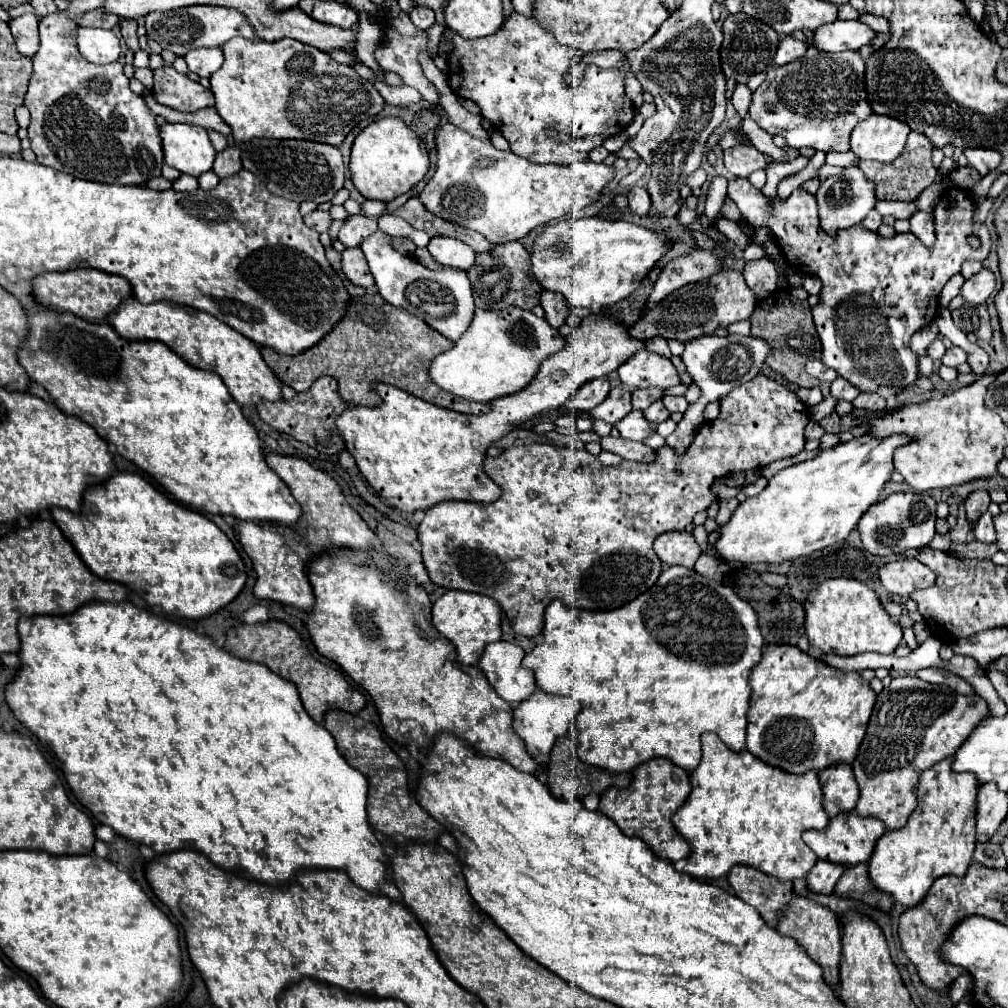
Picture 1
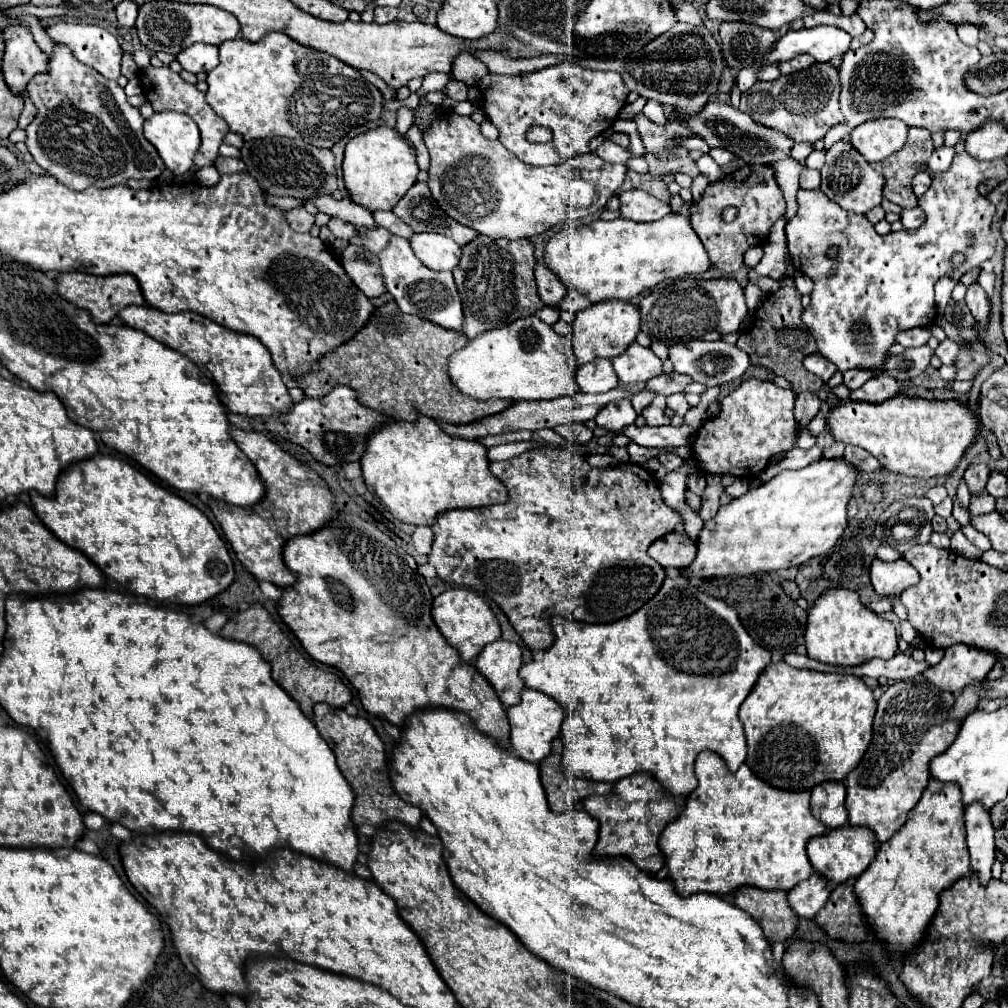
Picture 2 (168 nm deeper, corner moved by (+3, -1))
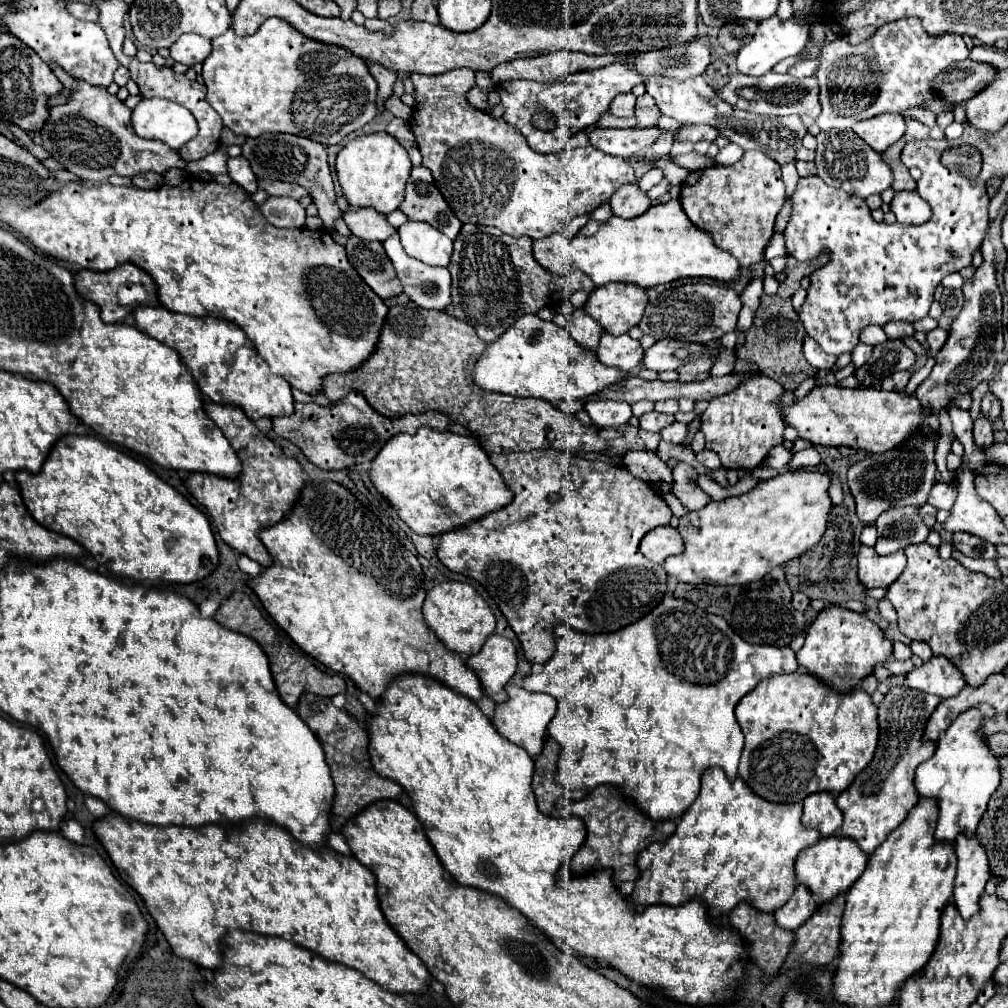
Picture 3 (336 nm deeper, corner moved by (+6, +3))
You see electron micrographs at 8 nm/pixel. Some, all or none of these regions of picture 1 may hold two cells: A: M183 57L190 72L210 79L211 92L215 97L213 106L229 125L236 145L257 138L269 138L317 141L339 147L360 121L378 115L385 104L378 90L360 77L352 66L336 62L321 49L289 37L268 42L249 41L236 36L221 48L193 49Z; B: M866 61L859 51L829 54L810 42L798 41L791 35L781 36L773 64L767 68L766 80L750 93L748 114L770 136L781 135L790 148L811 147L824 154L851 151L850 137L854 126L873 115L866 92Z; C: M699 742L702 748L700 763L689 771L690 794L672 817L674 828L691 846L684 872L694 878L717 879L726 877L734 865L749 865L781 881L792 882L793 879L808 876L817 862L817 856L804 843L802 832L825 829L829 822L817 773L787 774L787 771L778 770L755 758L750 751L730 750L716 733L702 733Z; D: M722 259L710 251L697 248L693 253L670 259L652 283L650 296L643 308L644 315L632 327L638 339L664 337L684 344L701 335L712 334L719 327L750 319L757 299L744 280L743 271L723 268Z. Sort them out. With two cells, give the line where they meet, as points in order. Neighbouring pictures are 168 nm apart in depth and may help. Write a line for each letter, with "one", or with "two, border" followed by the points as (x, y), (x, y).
A: two, border (221, 48), (223, 62), (208, 77)
B: two, border (808, 42), (805, 53), (800, 57), (794, 58), (782, 65), (773, 64)
C: one
D: two, border (723, 269), (708, 278), (682, 286), (657, 301), (644, 313)

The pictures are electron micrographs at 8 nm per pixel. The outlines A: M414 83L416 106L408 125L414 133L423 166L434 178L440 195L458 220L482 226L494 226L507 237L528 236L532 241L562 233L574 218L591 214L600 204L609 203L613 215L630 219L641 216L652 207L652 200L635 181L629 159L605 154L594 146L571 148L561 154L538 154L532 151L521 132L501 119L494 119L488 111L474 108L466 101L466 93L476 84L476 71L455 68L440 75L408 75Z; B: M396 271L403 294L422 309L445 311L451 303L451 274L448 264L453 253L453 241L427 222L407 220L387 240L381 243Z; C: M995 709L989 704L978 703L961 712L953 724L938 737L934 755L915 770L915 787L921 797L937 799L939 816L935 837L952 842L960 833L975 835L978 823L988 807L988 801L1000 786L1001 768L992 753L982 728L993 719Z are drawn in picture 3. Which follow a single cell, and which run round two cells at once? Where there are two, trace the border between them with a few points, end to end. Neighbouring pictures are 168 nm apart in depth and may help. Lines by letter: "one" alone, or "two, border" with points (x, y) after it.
A: two, border (635, 182), (622, 185), (609, 198), (609, 202)
B: two, border (397, 233), (403, 249), (409, 255), (430, 265), (447, 267)
C: one

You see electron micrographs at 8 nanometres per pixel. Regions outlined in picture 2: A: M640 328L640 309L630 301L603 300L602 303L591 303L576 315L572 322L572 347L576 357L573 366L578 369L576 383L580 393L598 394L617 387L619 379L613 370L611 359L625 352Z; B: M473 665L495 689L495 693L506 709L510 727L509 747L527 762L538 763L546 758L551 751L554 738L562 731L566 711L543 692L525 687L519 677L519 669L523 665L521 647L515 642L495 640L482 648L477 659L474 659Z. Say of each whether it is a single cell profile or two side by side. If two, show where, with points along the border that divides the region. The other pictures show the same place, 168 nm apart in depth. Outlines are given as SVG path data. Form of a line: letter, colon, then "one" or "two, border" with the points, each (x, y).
A: two, border (610, 359), (596, 357), (577, 368)
B: two, border (525, 687), (519, 694), (518, 702), (506, 709)

